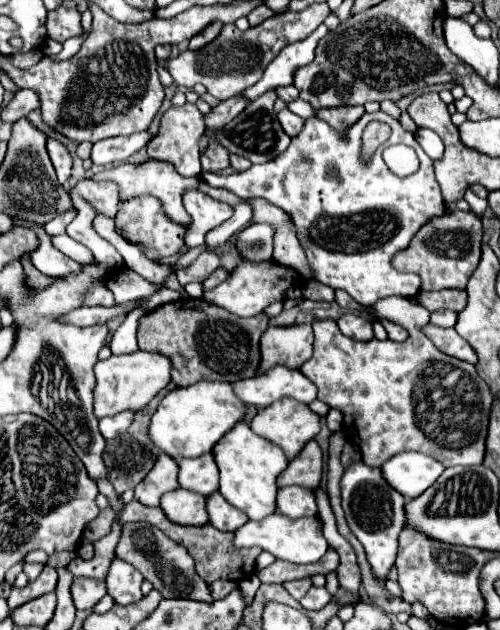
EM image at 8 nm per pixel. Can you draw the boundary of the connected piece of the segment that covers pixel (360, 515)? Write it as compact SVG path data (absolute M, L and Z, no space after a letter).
M364 462L350 464L350 468L344 470L340 488L342 488L342 508L346 512L346 522L354 532L354 536L364 546L374 578L382 586L386 586L388 572L394 566L398 552L398 534L404 524L406 498L386 484L386 480L380 474L380 468L370 468Z

